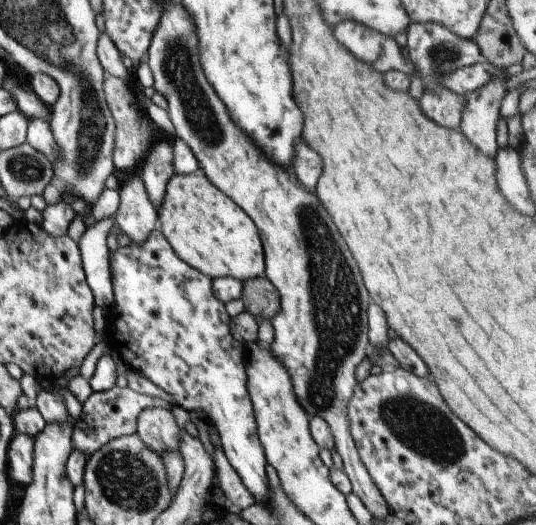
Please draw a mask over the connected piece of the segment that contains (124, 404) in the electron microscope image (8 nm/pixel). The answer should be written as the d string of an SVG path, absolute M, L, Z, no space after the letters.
M113 387L105 392L91 393L81 406L81 413L72 428L72 450L80 450L86 458L106 442L121 435L136 432L136 420L140 410L145 407L165 406L158 397L149 397L136 393L129 387Z

